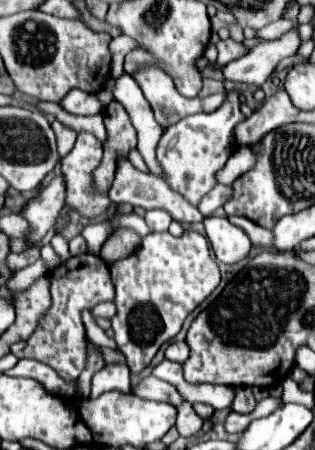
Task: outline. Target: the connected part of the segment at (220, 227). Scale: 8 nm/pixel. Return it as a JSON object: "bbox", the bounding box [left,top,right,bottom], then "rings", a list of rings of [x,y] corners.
{"bbox":[203,216,251,264],"rings":[[[207,216],[203,220],[203,226],[219,262],[237,264],[249,256],[251,252],[249,236],[241,228],[233,226],[227,218]]]}

